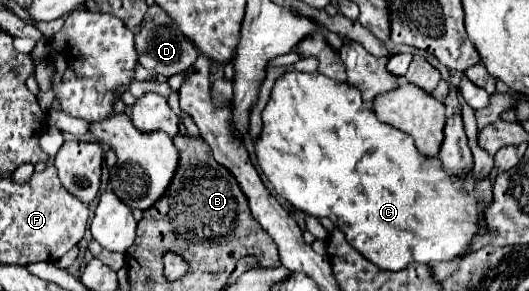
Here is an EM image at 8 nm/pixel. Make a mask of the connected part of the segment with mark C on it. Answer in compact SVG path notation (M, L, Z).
M287 71L283 73L273 89L271 89L271 97L263 109L263 129L255 141L255 155L259 161L261 171L267 175L269 183L273 185L275 193L283 199L287 199L293 207L301 209L307 215L313 217L327 217L331 219L347 237L347 241L351 243L351 247L355 247L361 255L365 255L371 263L379 265L381 269L389 269L389 271L401 271L405 269L409 263L431 263L431 261L451 261L453 257L461 255L467 251L467 245L471 243L471 237L477 233L477 201L485 199L485 203L491 203L491 183L489 179L481 181L479 185L473 185L473 175L465 177L457 177L455 175L447 175L441 169L441 163L437 157L425 157L415 149L415 143L409 135L405 135L403 131L381 123L377 119L377 115L373 113L373 109L369 109L363 101L361 101L361 91L357 87L351 87L349 83L339 83L333 81L329 77L325 77L323 73L299 73L299 71Z

